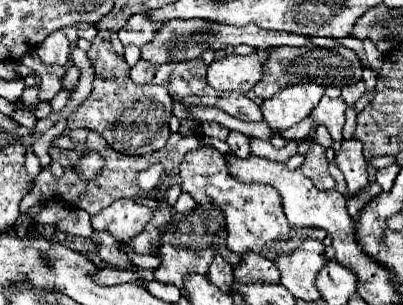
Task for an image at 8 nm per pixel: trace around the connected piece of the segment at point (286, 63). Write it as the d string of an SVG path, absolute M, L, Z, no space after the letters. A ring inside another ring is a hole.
M305 45L305 47L275 47L271 49L273 55L269 55L269 63L265 63L263 79L257 83L257 95L261 99L273 97L277 91L281 91L285 85L295 85L295 83L305 83L305 81L315 81L325 85L355 85L361 81L361 61L359 57L347 49L347 47L315 47L315 45Z

